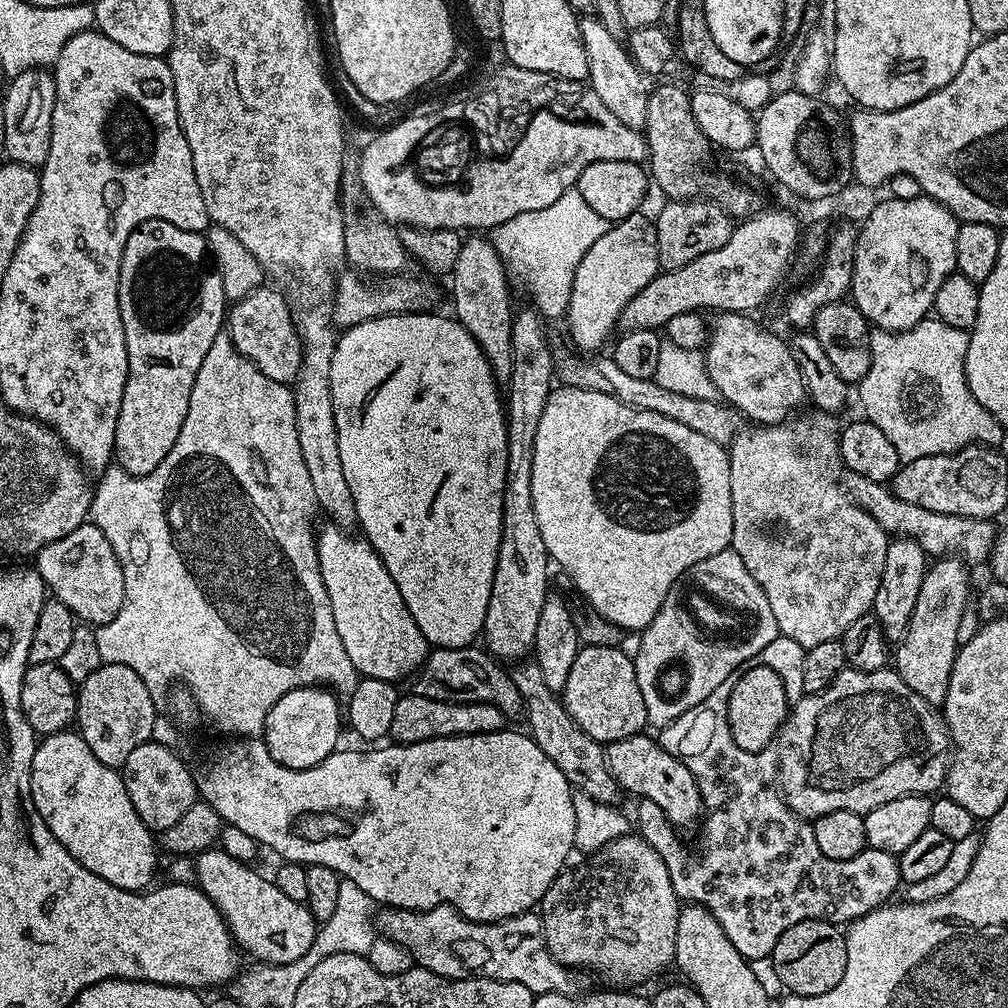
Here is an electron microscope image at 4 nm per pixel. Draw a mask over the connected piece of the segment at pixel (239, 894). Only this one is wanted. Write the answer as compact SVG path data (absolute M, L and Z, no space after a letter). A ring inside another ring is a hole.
M217 846L201 852L194 860L194 884L214 902L214 906L228 923L228 933L245 953L253 956L253 961L261 965L289 964L314 942L318 931L318 923L307 903L299 904L294 898L286 898L282 890L278 890L275 879L259 876L241 860L235 860L231 851Z

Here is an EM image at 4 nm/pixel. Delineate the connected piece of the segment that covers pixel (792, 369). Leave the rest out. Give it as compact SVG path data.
M722 312L719 313L719 315L717 315L715 318L717 319L716 324L714 320L714 327L711 329L710 335L708 337L708 343L706 345L706 359L708 362L708 373L714 382L719 399L723 401L723 403L735 408L736 411L740 413L741 417L748 419L749 416L749 418L752 419L749 421L755 422L757 425L763 426L766 424L785 423L785 421L787 421L789 417L795 413L792 411L794 411L800 403L805 403L808 394L808 390L804 385L802 370L798 368L798 362L794 362L794 354L790 350L788 340L785 339L785 337L782 338L780 336L775 336L775 334L772 332L767 332L767 330L764 329L762 325L755 324L755 322L752 321L753 317L751 315L745 314L743 312Z

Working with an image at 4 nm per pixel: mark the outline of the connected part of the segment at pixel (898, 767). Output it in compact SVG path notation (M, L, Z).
M845 667L826 691L801 696L797 704L791 705L786 719L779 729L778 747L780 749L778 787L784 801L790 806L790 810L801 818L825 816L838 810L863 814L886 802L894 802L894 798L939 793L945 787L948 779L948 766L954 751L952 740L948 736L948 725L944 723L943 715L930 702L926 702L926 698L922 698L922 694L910 690L910 686L906 686L906 682L902 682L902 678L891 667L879 668L873 672L863 672L857 668Z

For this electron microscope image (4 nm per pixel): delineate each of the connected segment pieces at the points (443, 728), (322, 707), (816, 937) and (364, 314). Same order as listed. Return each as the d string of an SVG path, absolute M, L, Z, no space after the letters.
M404 694L401 695L398 706L394 706L394 722L390 722L390 736L397 744L413 744L434 738L503 732L506 728L504 723L504 712L489 704L454 704L450 700L431 700Z
M323 686L295 688L282 694L266 714L262 739L274 762L284 768L303 770L318 766L330 753L337 751L340 724L342 728L342 704L334 692Z
M807 920L798 922L798 926L790 926L790 930L786 930L786 934L782 934L782 938L778 938L770 957L770 965L772 964L773 974L780 979L781 986L788 988L784 990L791 995L817 996L834 990L834 986L838 986L838 982L842 982L842 974L846 974L847 957L846 936L837 925L831 924L828 920Z
M348 270L348 273L346 273L345 276L341 278L341 280L339 277L339 279L335 281L334 295L332 296L332 322L337 329L343 330L345 328L353 328L354 326L358 326L359 324L361 324L361 322L363 322L364 320L373 320L374 318L378 318L379 316L395 316L402 312L432 312L433 309L435 309L435 304L438 303L440 300L440 292L438 289L435 288L434 285L427 284L427 282L424 280L414 280L408 277L408 274L397 274L381 279L379 282L372 282L376 284L363 284L363 282L359 279L363 280L359 275L357 275L355 271Z

